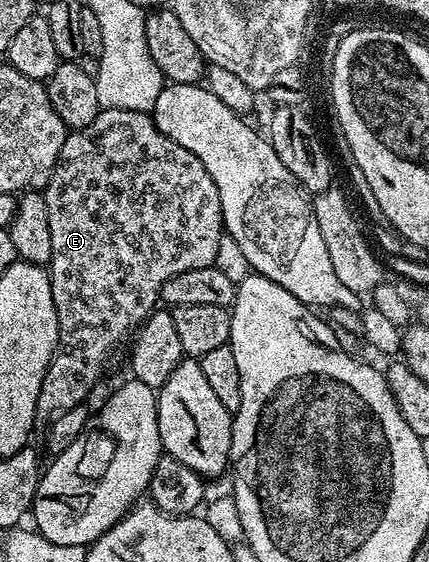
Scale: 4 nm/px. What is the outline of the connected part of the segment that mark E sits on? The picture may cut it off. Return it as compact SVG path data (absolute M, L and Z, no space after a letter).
M105 107L89 125L72 130L67 136L65 145L61 145L57 165L49 177L43 196L49 209L49 237L53 237L49 274L53 289L53 305L57 309L59 340L57 349L53 353L53 361L45 373L45 381L41 381L41 393L37 393L35 418L40 424L50 425L57 417L61 417L61 413L73 409L73 405L81 405L90 400L91 390L98 385L107 358L114 353L115 346L123 338L126 340L139 324L156 310L160 302L159 294L165 281L169 281L169 277L177 277L177 273L189 273L189 269L205 269L215 266L217 247L221 245L221 237L225 234L225 228L221 213L221 197L217 193L217 185L213 185L213 177L209 177L209 169L205 169L205 165L201 165L201 161L197 161L197 157L193 157L189 149L177 145L177 141L160 133L154 118L146 111Z

